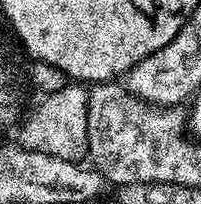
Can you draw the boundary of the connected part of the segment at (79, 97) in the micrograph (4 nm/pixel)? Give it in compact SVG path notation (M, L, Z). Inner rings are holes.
M69 81L64 89L43 96L40 104L28 115L20 131L18 143L35 153L52 154L54 157L80 161L88 154L88 93L89 88Z

